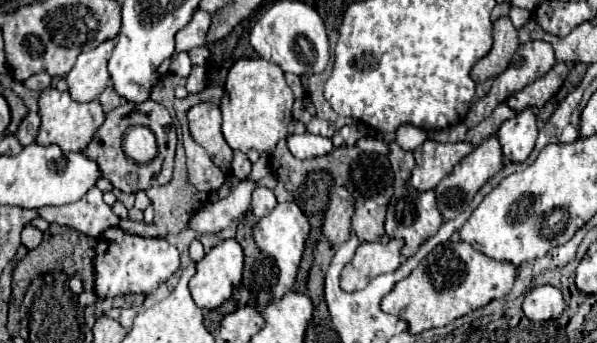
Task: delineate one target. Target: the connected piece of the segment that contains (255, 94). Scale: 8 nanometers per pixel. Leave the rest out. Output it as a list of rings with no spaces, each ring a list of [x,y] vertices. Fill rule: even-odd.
[[[258,57],[258,59],[238,59],[234,61],[234,65],[228,71],[226,77],[226,85],[224,85],[224,97],[220,101],[220,111],[222,111],[222,135],[226,139],[226,143],[232,149],[238,149],[242,153],[246,153],[248,149],[256,149],[258,153],[268,153],[276,147],[276,143],[280,139],[286,139],[288,135],[288,125],[292,121],[292,103],[294,103],[294,95],[290,91],[290,87],[284,81],[284,73],[278,65]]]

